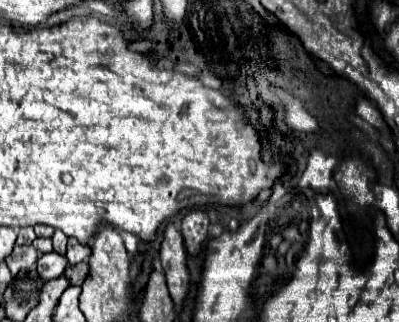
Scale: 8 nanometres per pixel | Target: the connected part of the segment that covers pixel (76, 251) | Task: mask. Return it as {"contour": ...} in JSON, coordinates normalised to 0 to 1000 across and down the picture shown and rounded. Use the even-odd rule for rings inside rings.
{"contour":[[[170,742],[170,780],[165,780],[165,804],[175,823],[190,823],[211,804],[221,804],[231,792],[231,773],[226,767],[211,767],[201,761],[190,742]]]}

